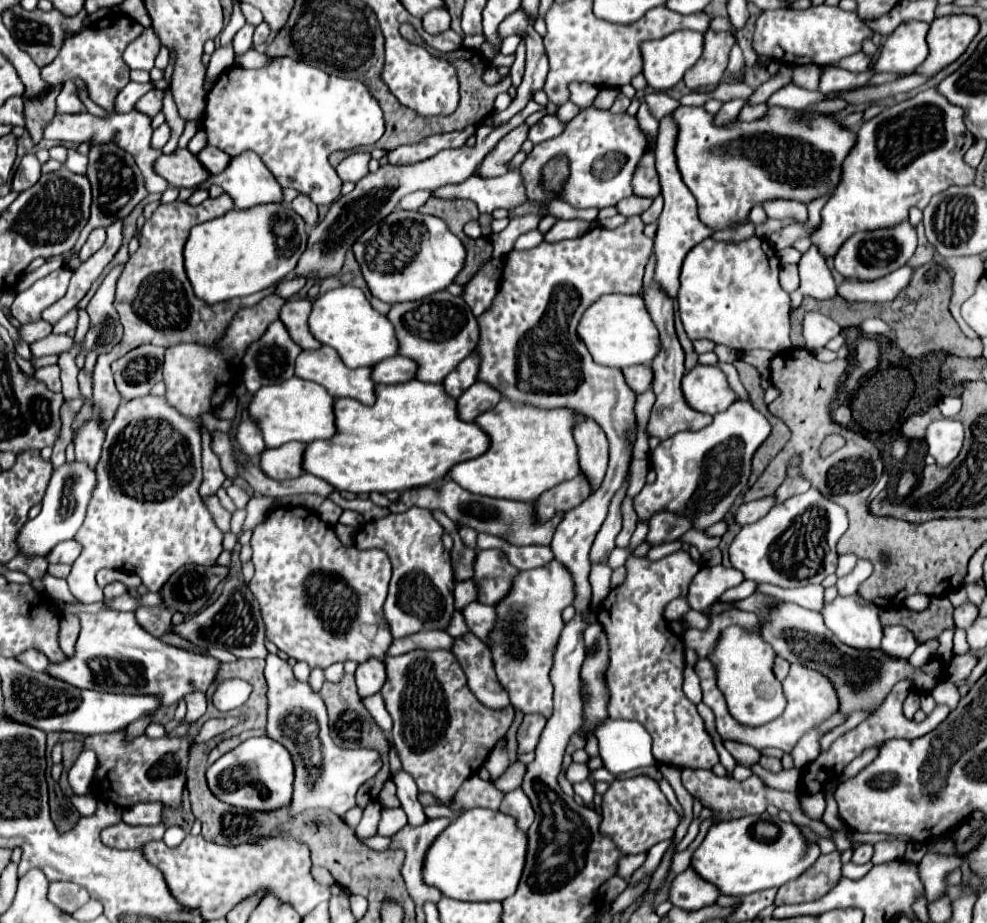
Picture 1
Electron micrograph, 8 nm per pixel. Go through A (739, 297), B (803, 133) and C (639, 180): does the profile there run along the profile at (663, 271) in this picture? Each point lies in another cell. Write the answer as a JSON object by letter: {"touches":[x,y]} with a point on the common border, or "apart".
{"A":{"touches":[682,263]},"B":{"touches":[682,179]},"C":{"touches":[656,170]}}

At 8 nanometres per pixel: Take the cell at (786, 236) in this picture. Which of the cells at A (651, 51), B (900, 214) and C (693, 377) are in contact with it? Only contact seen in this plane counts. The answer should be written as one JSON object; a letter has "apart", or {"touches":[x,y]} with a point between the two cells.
{"A":"apart","B":{"touches":[821,217]},"C":"apart"}

